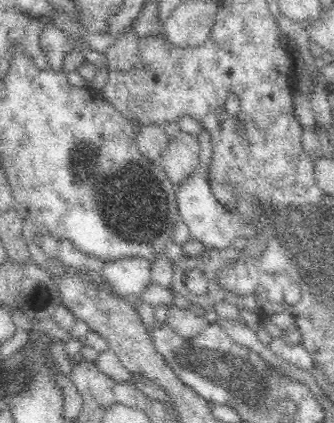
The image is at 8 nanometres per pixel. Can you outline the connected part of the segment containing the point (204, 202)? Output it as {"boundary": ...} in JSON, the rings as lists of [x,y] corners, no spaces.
{"boundary":[[[200,169],[192,172],[177,188],[177,210],[179,220],[188,228],[192,240],[201,243],[206,250],[225,248],[236,237],[250,238],[251,233],[255,230],[249,225],[243,225],[243,221],[235,213],[230,213],[212,194],[209,181],[204,170]]]}

